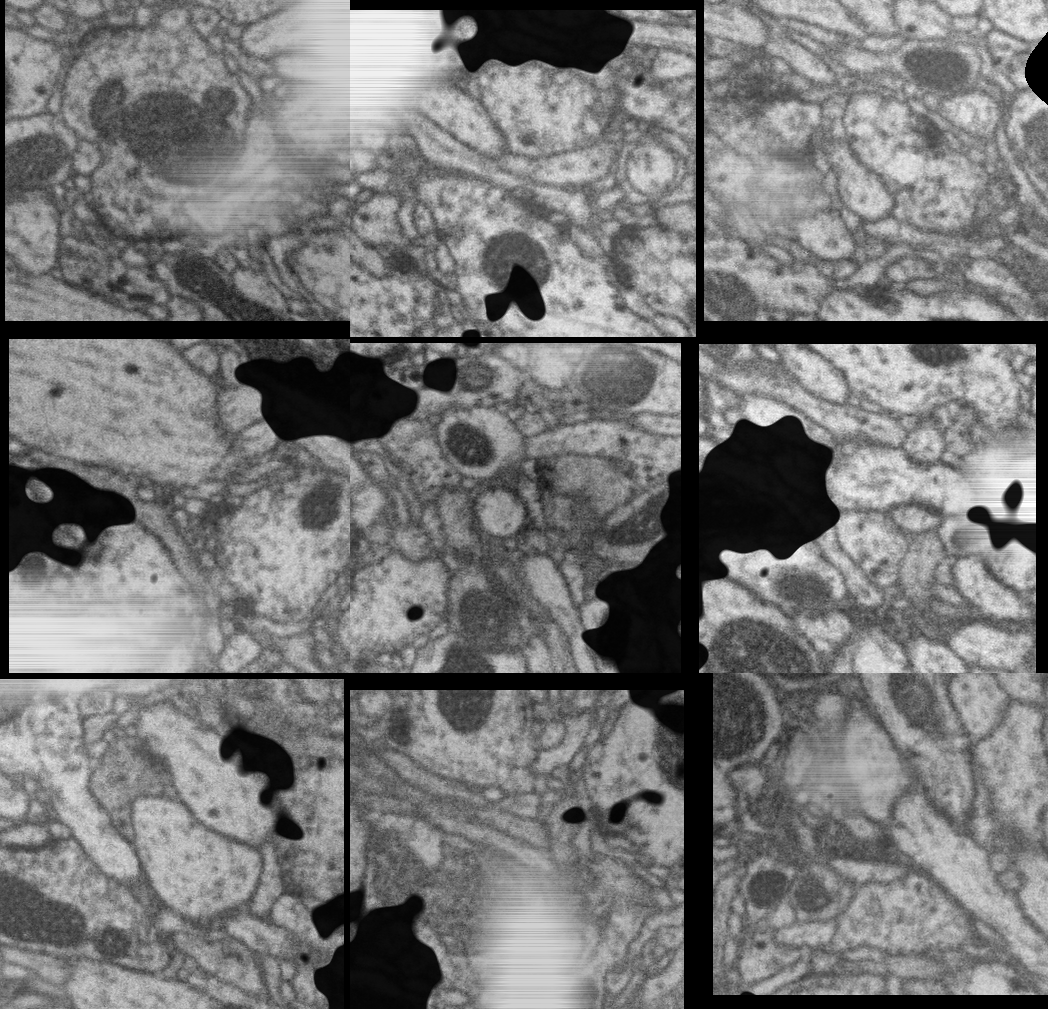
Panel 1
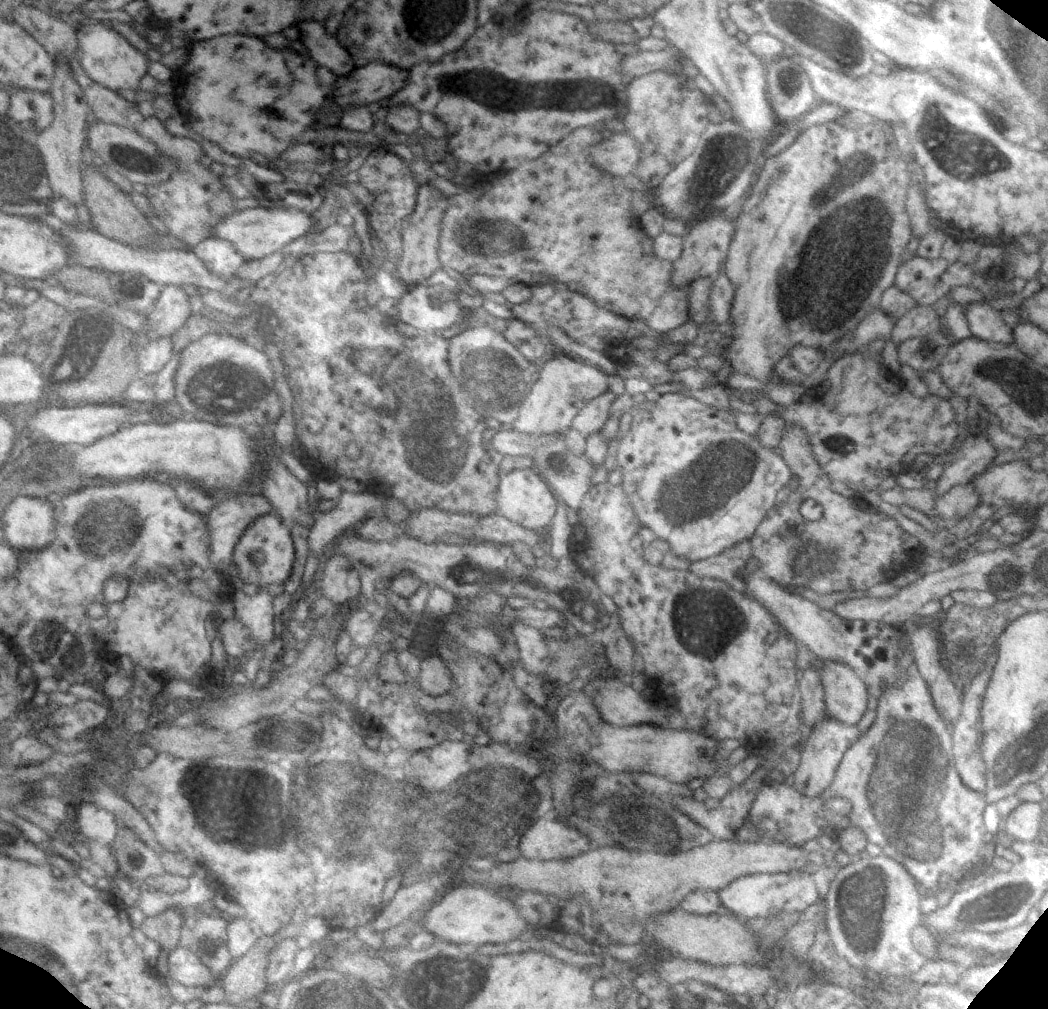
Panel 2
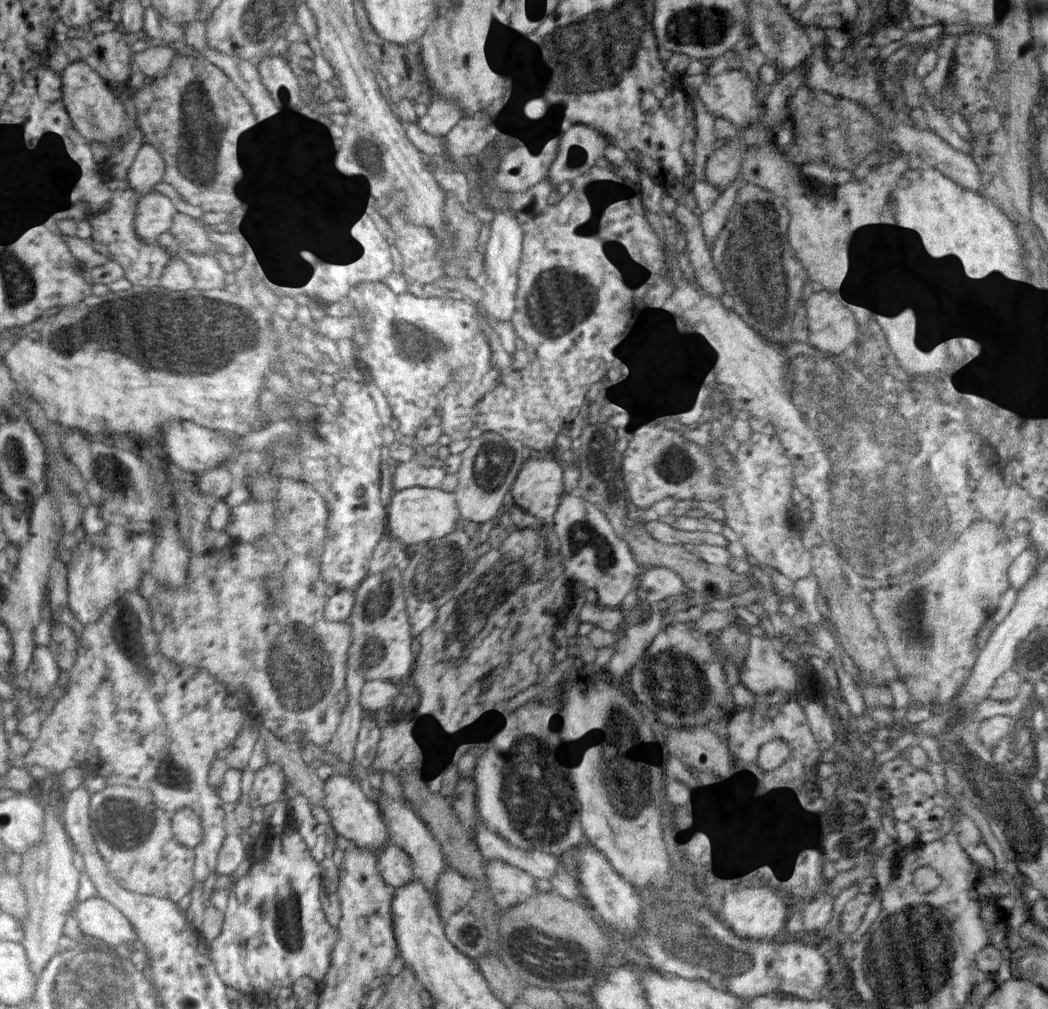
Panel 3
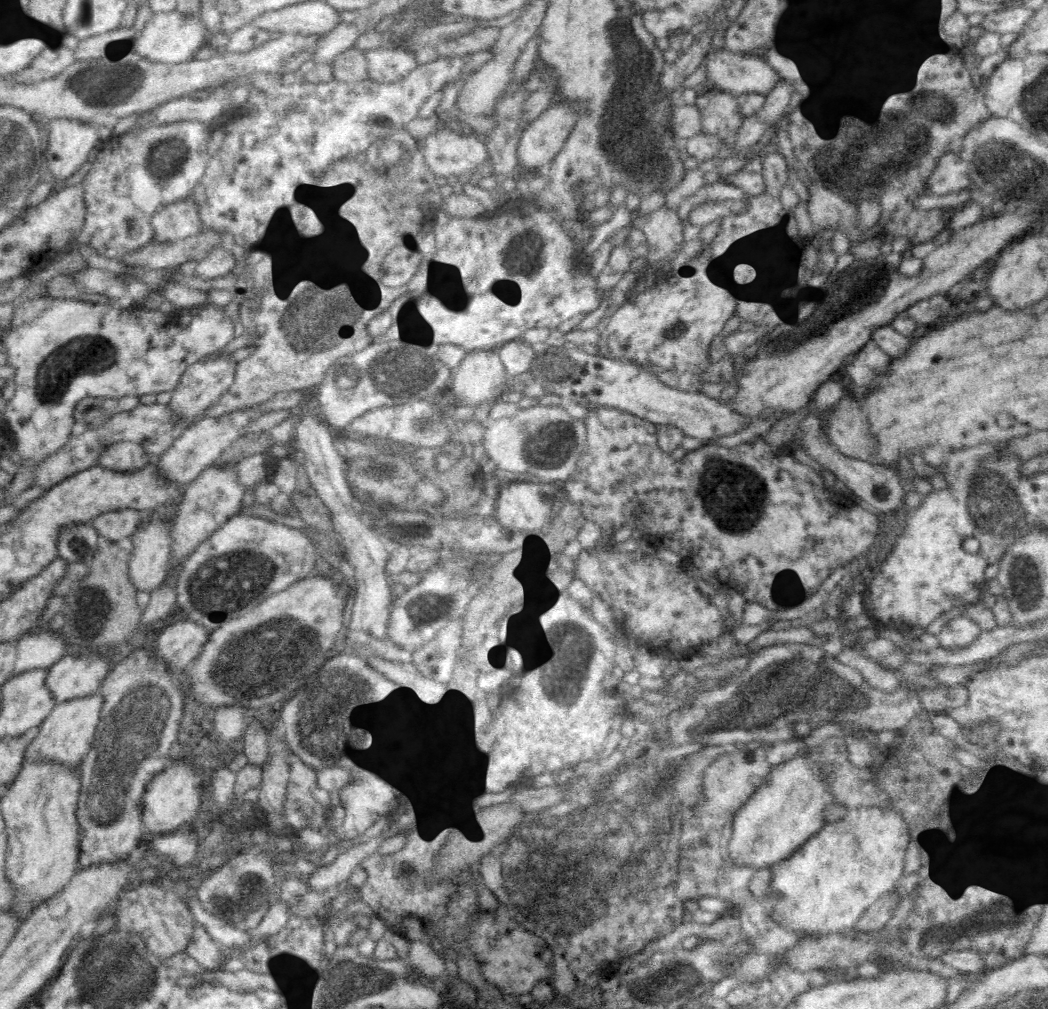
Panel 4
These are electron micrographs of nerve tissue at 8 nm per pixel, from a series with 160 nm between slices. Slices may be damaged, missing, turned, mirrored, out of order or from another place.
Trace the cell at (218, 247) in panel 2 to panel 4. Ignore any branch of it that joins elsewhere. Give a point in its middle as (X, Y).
(122, 456)

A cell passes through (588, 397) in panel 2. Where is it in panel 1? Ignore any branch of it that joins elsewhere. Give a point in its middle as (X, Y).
(552, 372)

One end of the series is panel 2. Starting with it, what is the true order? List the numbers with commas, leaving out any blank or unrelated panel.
2, 3, 4, 1

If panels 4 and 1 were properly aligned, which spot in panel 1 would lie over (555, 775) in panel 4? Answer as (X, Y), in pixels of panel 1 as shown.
(477, 792)

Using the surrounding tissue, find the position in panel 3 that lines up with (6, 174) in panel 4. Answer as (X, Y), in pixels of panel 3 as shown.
(110, 980)

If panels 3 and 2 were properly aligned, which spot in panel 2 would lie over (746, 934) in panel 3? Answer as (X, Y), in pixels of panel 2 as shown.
(31, 514)

